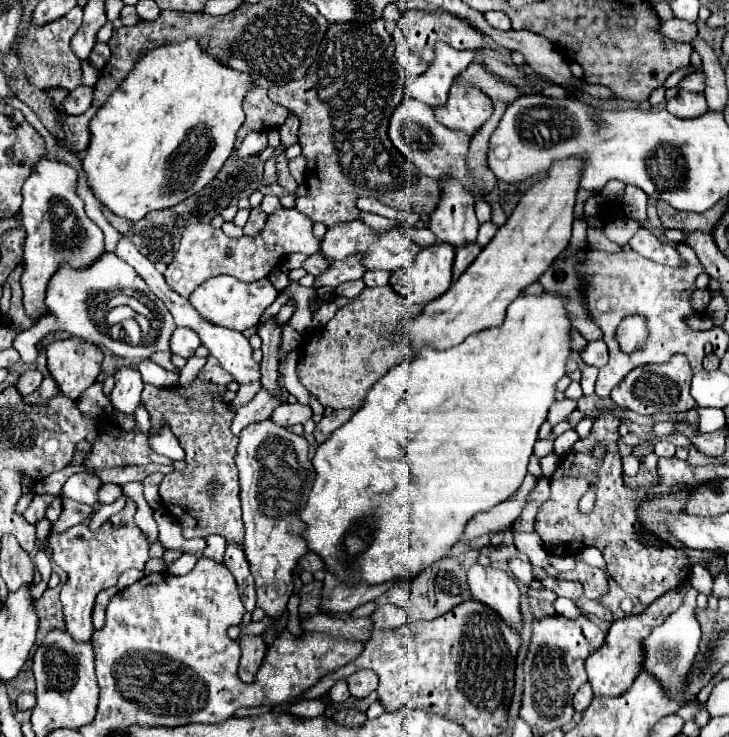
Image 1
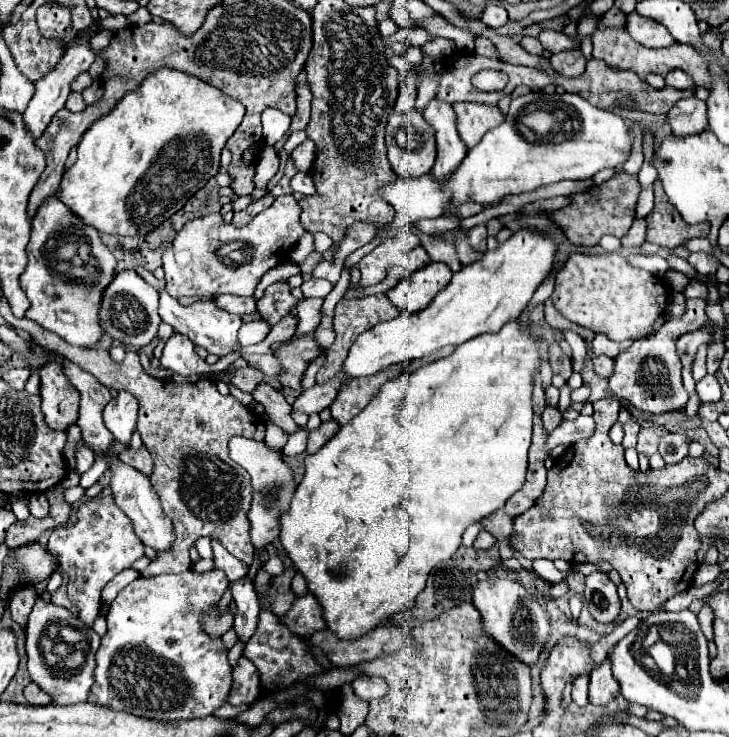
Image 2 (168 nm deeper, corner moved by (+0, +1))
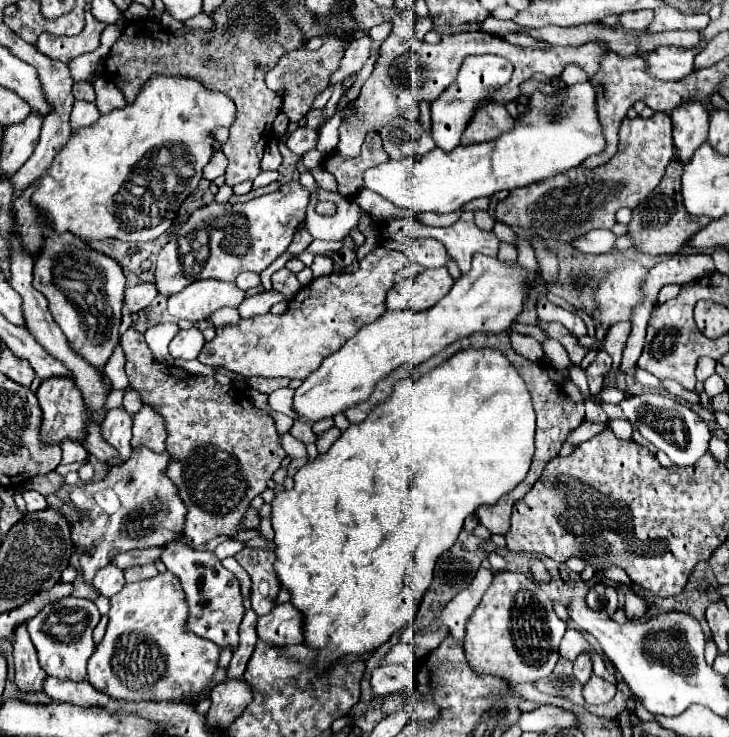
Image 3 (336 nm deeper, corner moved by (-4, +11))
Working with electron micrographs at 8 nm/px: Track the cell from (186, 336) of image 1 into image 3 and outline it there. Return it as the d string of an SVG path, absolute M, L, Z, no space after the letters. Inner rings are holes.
M198 328L180 330L170 342L170 354L176 360L194 360L198 358L202 346L204 346L204 336Z

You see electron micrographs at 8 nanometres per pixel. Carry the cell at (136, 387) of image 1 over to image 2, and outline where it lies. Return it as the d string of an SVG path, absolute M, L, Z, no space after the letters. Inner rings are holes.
M118 392L114 400L104 408L104 424L114 434L116 442L130 444L130 436L136 428L138 400L128 392Z

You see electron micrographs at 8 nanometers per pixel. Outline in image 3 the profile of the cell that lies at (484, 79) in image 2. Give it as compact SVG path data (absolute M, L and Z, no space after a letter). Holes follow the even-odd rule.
M498 56L468 58L460 68L458 80L450 88L446 88L446 92L442 92L438 100L432 102L432 138L436 146L442 148L444 152L452 152L460 144L460 136L478 102L488 100L488 94L494 88L504 86L510 80L510 76L512 76L512 64L506 58L498 58Z

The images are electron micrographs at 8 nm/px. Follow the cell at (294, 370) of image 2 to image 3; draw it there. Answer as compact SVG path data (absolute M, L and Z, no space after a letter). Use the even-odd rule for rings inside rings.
M376 246L372 252L368 252L360 260L360 270L356 272L342 272L342 274L328 274L322 278L314 278L308 286L304 286L298 296L290 300L288 312L282 316L274 314L262 314L250 320L240 320L238 326L216 330L216 338L212 342L206 342L198 360L206 366L224 366L230 372L242 374L246 378L250 376L286 376L286 378L298 378L306 380L310 372L314 372L320 362L338 352L354 334L356 328L360 328L366 322L374 322L380 318L386 310L386 292L394 286L394 274L406 266L406 256L396 250L386 250L384 246Z

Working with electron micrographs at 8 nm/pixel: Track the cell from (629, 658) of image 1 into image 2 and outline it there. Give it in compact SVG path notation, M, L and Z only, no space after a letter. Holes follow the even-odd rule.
M606 660L600 668L592 670L592 674L590 674L590 692L588 692L590 704L606 706L618 694L620 694L620 686L618 686L618 682L614 682L614 676L610 670L610 660Z

